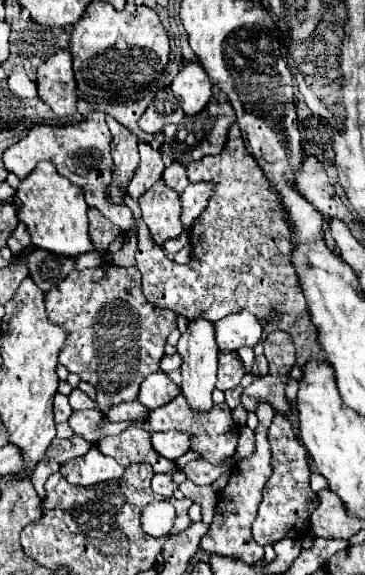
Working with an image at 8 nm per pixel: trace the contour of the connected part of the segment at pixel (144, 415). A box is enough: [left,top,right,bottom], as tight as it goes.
[106,400,148,422]

